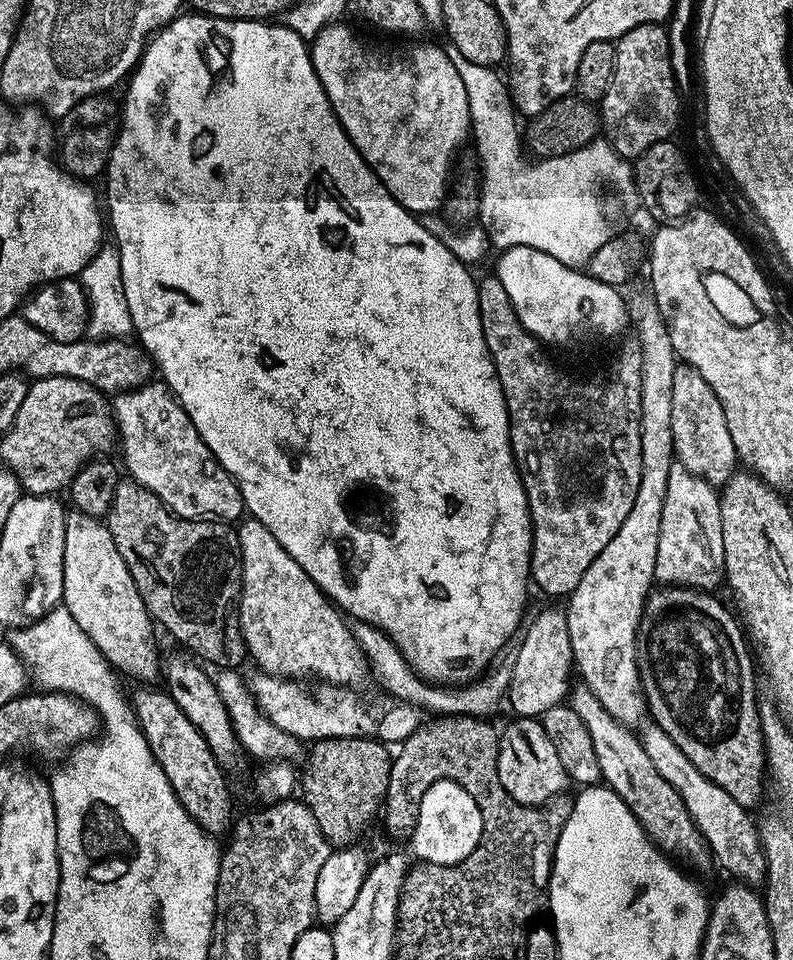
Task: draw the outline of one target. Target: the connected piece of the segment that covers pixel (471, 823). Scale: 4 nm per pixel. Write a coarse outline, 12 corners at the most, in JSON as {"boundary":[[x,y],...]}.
{"boundary":[[458,782],[422,794],[412,852],[457,864],[480,845],[482,810]]}

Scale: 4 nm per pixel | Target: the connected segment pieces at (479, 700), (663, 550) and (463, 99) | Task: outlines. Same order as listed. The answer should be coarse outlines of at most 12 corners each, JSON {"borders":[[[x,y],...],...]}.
{"borders":[[[357,623],[356,641],[401,703],[488,718],[505,699],[511,659],[461,688],[424,681],[395,642]],[[673,463],[656,580],[715,589],[724,574],[717,489]],[[343,22],[312,65],[352,144],[413,214],[470,136],[447,51],[383,52]]]}

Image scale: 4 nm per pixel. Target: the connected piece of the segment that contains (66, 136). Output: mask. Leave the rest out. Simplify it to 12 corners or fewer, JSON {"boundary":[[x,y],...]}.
{"boundary":[[86,98],[58,124],[58,163],[85,182],[108,167],[118,104]]}

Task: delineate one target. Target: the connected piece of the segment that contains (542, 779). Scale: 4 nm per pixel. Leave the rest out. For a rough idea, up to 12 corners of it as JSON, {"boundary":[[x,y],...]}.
{"boundary":[[539,719],[499,733],[498,778],[519,804],[570,781]]}

